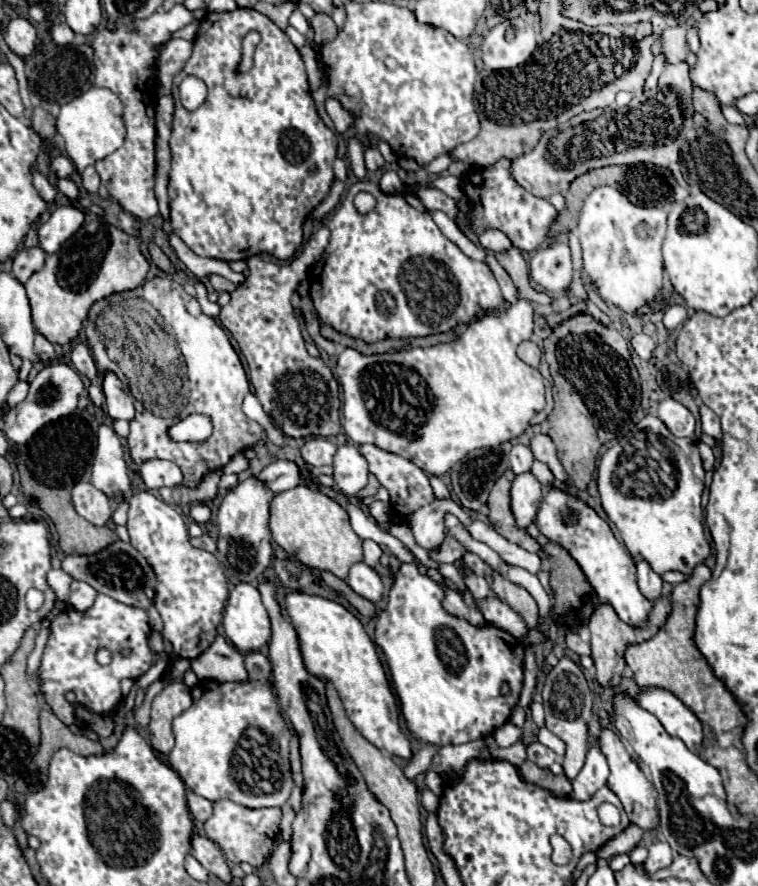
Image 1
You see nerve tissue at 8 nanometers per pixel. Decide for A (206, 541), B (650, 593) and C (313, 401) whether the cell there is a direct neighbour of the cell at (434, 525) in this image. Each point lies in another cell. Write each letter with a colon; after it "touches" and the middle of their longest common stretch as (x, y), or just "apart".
A: apart
B: apart
C: apart

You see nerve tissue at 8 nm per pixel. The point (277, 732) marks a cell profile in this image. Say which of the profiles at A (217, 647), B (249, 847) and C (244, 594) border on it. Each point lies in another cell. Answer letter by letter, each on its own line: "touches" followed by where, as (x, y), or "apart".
A: touches (232, 680)
B: touches (246, 805)
C: touches (253, 651)

